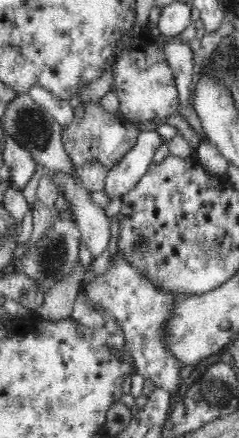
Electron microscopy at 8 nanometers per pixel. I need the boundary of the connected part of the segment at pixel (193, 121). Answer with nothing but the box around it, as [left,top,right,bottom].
[162,39,208,143]

